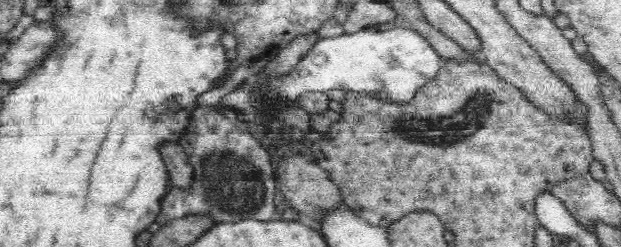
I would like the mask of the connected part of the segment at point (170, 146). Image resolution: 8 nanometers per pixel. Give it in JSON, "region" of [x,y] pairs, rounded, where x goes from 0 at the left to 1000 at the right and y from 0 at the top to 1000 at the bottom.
{"region":[[[262,575],[256,611],[277,749],[288,761],[304,757],[311,725],[311,680],[300,611],[285,575]]]}

